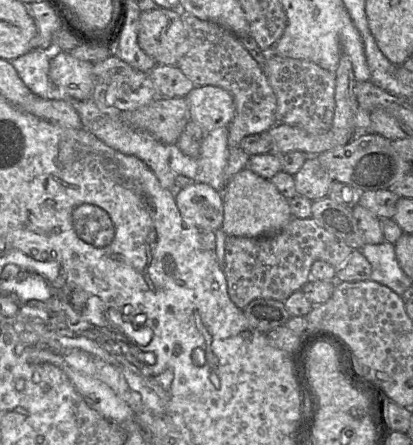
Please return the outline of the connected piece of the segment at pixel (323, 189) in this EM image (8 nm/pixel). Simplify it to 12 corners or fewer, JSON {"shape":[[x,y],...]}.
{"shape":[[307,156],[294,175],[297,194],[328,197],[333,182],[317,156]]}

